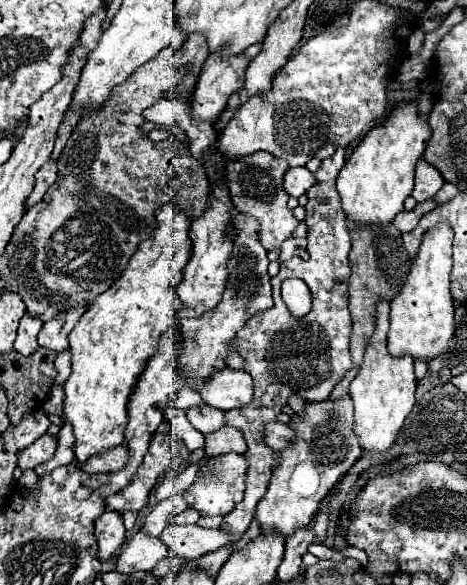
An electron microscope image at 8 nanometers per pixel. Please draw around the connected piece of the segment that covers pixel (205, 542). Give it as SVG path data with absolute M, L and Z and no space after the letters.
M170 525L160 537L168 545L170 555L190 561L206 553L214 553L234 541L234 537L224 529L206 529L200 525Z

